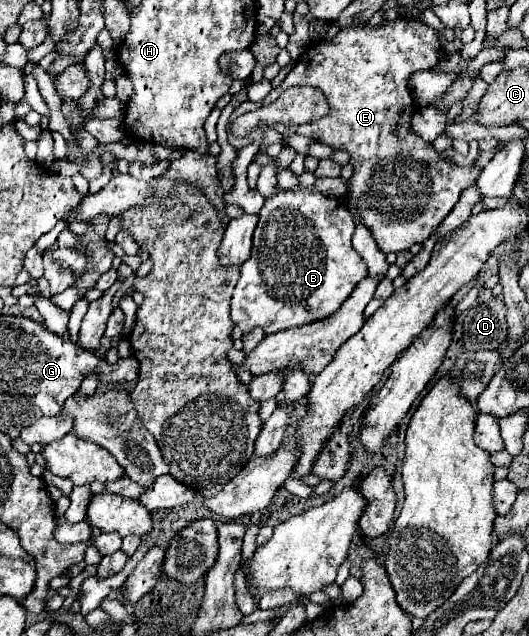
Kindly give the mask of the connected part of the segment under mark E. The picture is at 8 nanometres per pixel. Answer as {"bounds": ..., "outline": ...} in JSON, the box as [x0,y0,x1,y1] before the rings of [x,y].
{"bounds":[230,18,480,254],"outline":[[[398,18],[378,26],[364,24],[364,26],[342,28],[332,40],[320,40],[312,44],[300,56],[300,60],[296,62],[292,72],[284,78],[284,82],[276,86],[262,102],[246,100],[238,104],[230,120],[236,120],[246,112],[272,104],[290,86],[300,84],[300,86],[320,88],[328,98],[330,114],[326,118],[320,118],[316,122],[308,122],[302,126],[282,126],[280,134],[282,136],[300,134],[324,144],[330,144],[334,148],[348,150],[352,156],[350,162],[354,164],[354,174],[348,180],[348,196],[354,198],[358,206],[358,214],[362,216],[364,224],[372,230],[372,236],[376,238],[378,248],[386,254],[410,250],[410,246],[422,244],[438,228],[438,224],[456,206],[462,190],[468,188],[472,182],[476,182],[480,176],[480,170],[474,166],[460,168],[442,160],[442,156],[432,148],[432,144],[418,138],[410,128],[414,106],[412,106],[412,94],[408,90],[408,78],[416,70],[432,70],[440,56],[442,56],[442,48],[440,48],[438,32],[420,20]]]}

